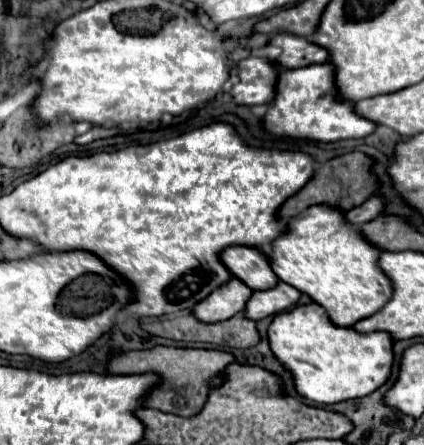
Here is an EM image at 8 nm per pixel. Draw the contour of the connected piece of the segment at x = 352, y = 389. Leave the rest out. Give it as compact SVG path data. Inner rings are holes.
M318 303L298 305L292 311L276 315L268 337L274 355L292 371L296 391L320 405L366 397L392 375L394 339L386 331L358 333L352 327L338 327Z

